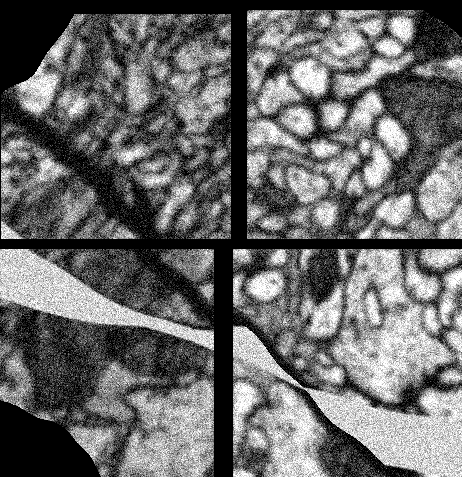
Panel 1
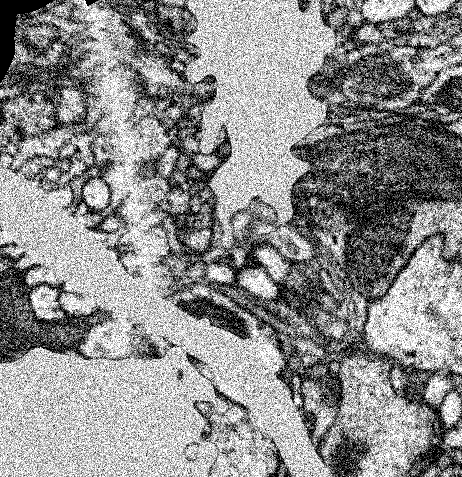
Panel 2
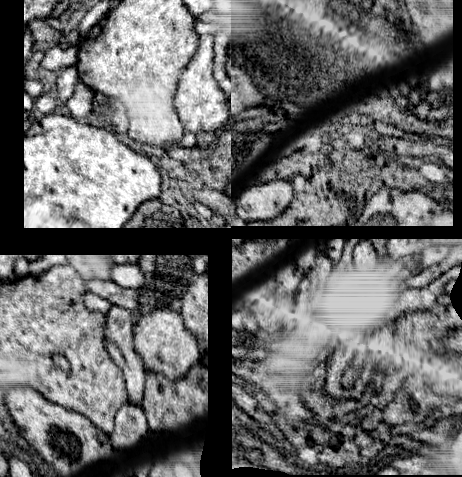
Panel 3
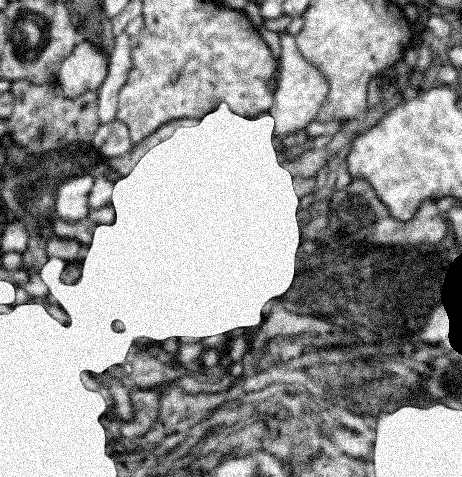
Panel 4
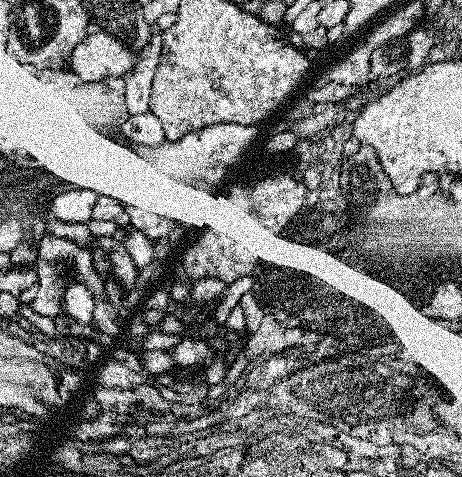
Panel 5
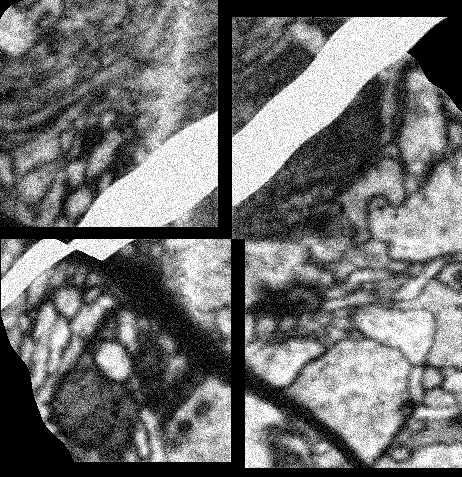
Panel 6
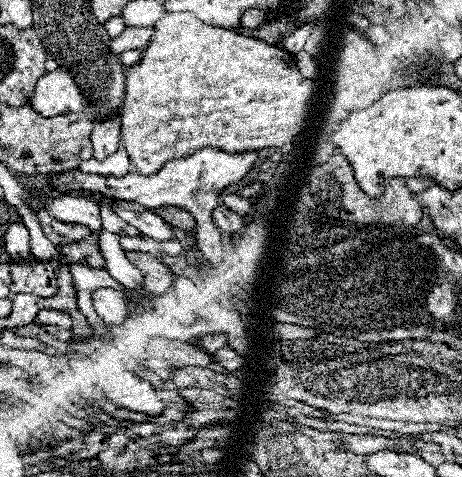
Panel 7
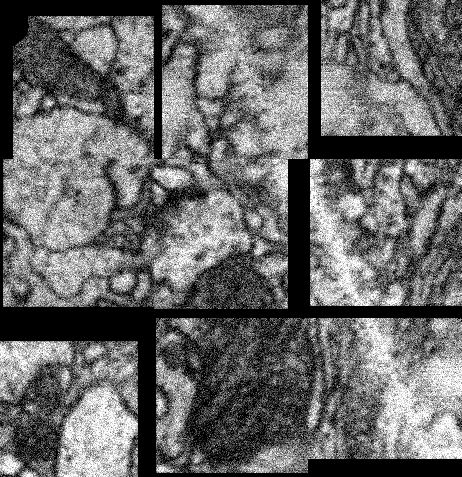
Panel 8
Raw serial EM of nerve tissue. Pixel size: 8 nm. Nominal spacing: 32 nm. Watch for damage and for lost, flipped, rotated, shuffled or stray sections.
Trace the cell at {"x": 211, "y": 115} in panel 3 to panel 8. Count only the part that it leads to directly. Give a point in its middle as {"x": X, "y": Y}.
{"x": 174, "y": 246}

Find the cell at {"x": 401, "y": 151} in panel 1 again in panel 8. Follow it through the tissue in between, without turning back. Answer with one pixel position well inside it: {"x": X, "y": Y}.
{"x": 210, "y": 83}

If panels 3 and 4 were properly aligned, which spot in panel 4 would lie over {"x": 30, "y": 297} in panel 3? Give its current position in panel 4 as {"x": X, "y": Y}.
{"x": 189, "y": 14}

